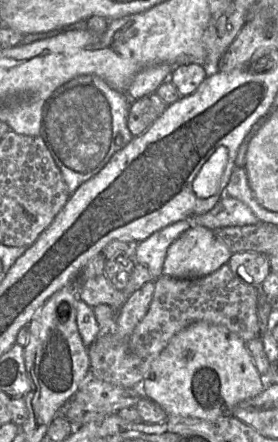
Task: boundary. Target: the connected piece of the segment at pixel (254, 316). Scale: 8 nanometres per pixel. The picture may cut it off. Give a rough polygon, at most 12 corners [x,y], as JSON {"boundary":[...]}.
{"boundary":[[228,263],[154,280],[130,335],[98,335],[89,378],[138,388],[170,339],[197,321],[246,343],[261,290]]}

